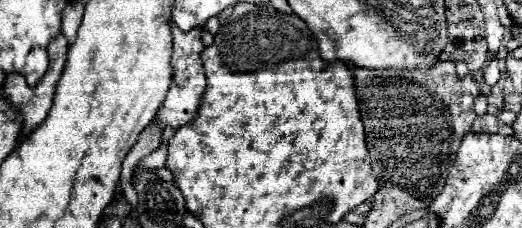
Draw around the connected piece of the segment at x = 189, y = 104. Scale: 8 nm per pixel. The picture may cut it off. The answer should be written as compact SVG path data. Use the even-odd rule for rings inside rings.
M170 22L170 28L172 28L172 42L174 42L174 48L172 48L172 84L170 84L166 100L162 102L162 106L156 114L156 120L162 124L162 128L178 130L178 128L190 124L200 110L202 96L206 90L206 74L202 68L202 52L206 46L202 42L202 32L204 32L202 26L196 26L190 32L182 32L174 22Z

